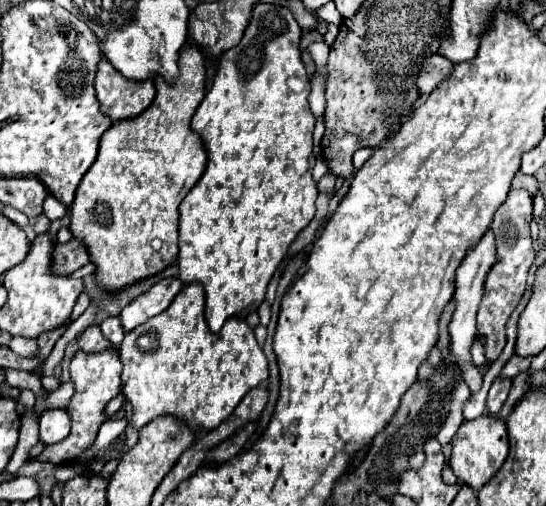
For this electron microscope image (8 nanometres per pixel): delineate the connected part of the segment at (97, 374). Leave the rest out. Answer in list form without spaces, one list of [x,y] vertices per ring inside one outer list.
[[[106,348],[102,352],[76,352],[72,362],[70,362],[70,378],[74,382],[74,396],[72,402],[68,406],[70,410],[70,418],[72,418],[72,432],[66,440],[54,444],[54,446],[46,446],[42,454],[38,454],[34,460],[50,460],[56,464],[64,464],[64,462],[72,462],[78,458],[78,454],[88,448],[96,434],[100,424],[106,420],[104,416],[104,406],[120,394],[120,374],[122,374],[122,360],[118,354],[118,348]]]

